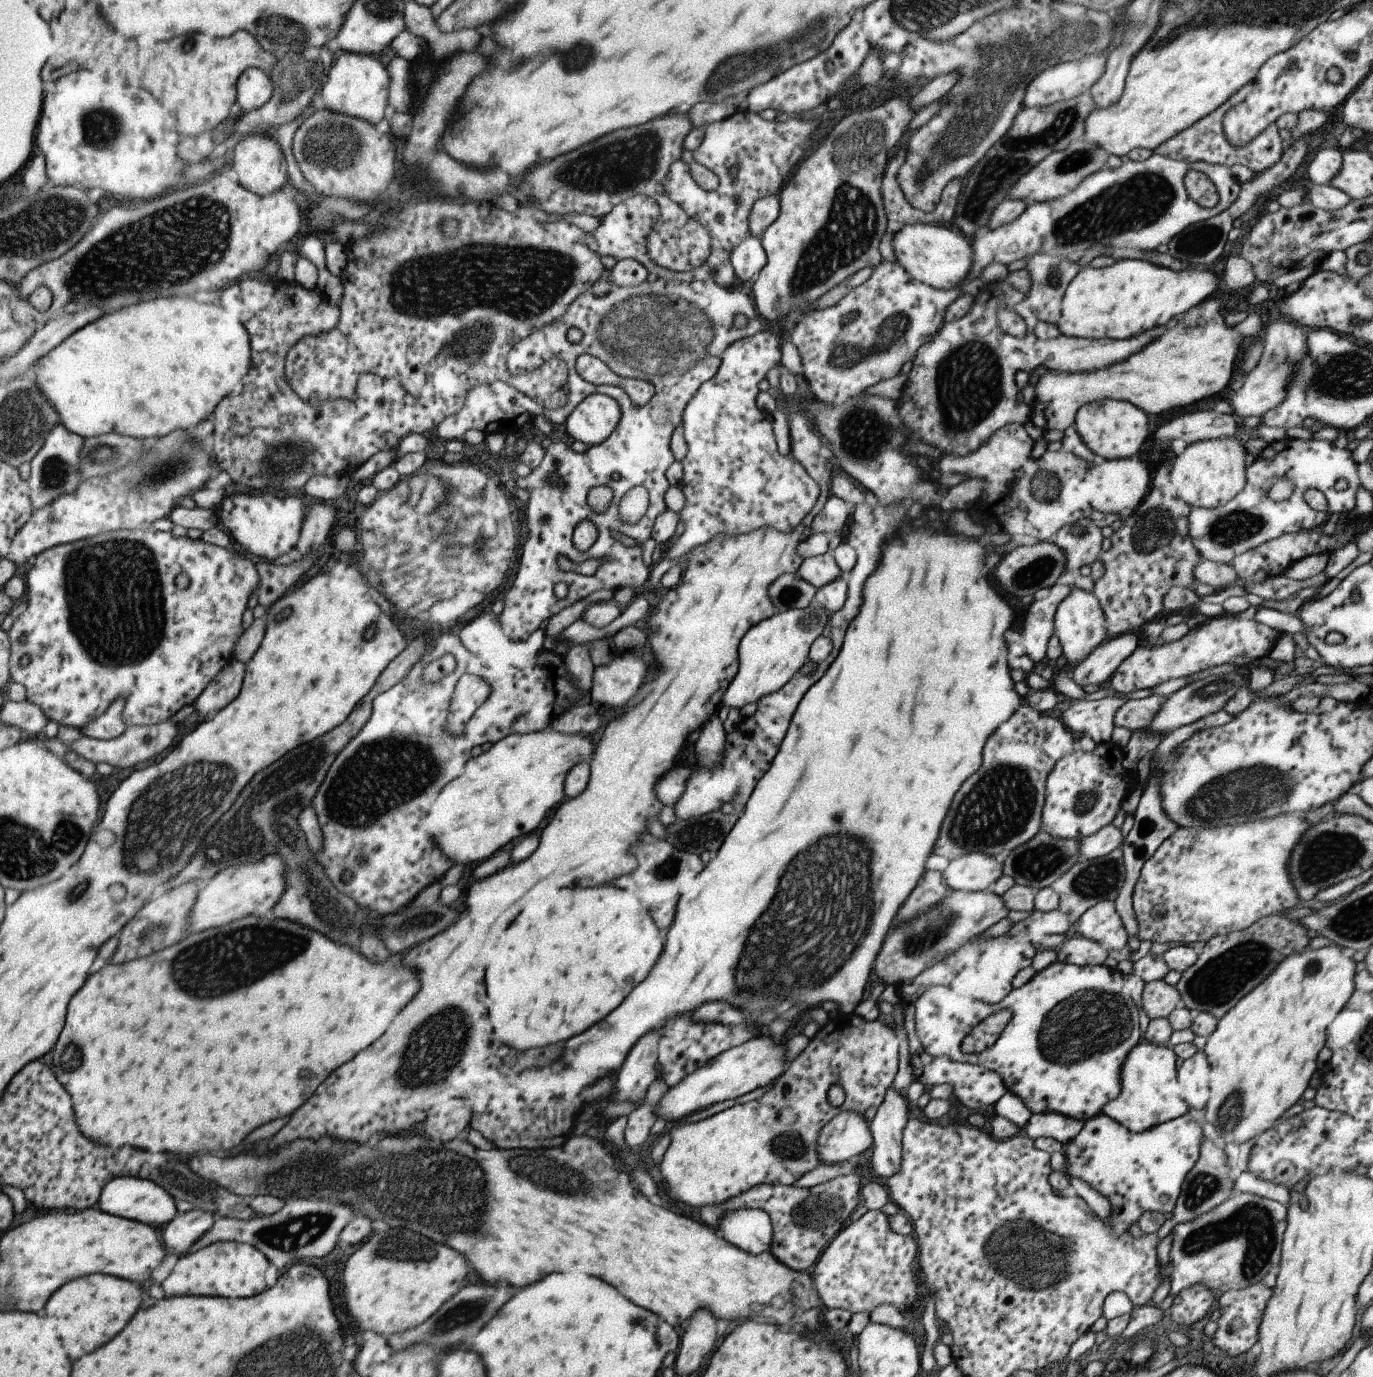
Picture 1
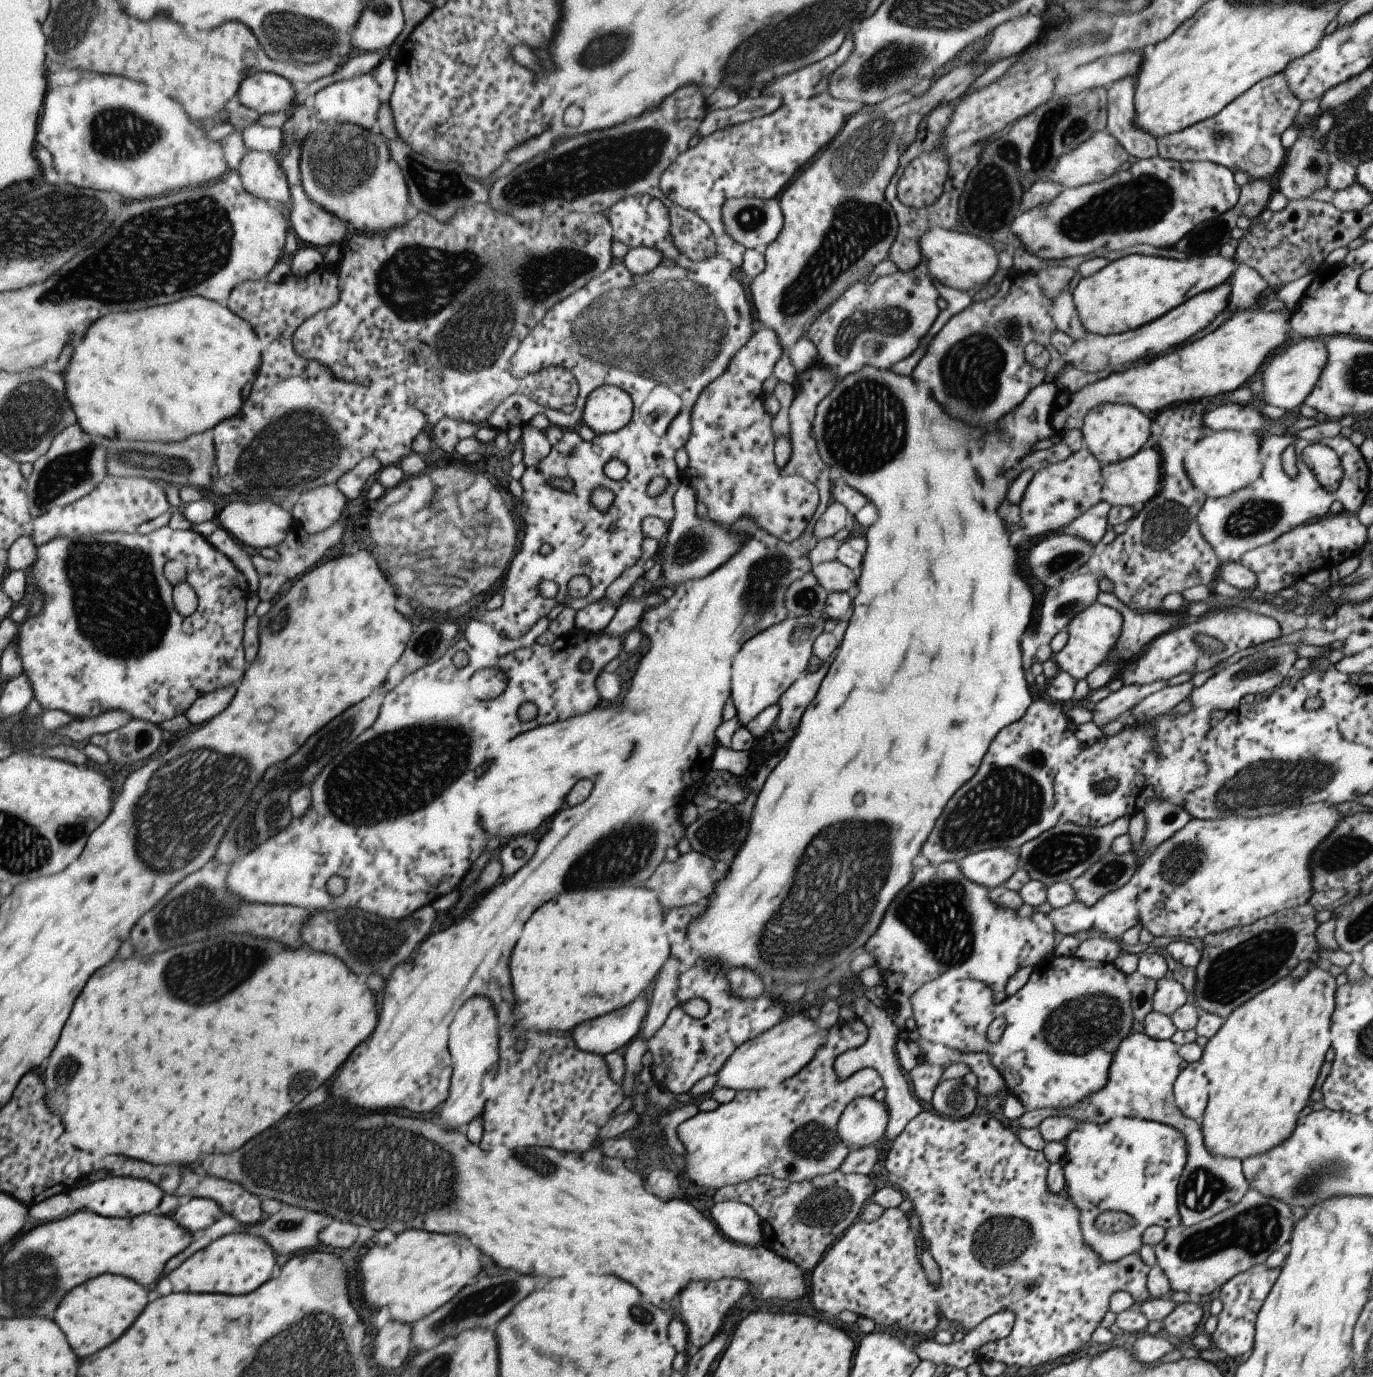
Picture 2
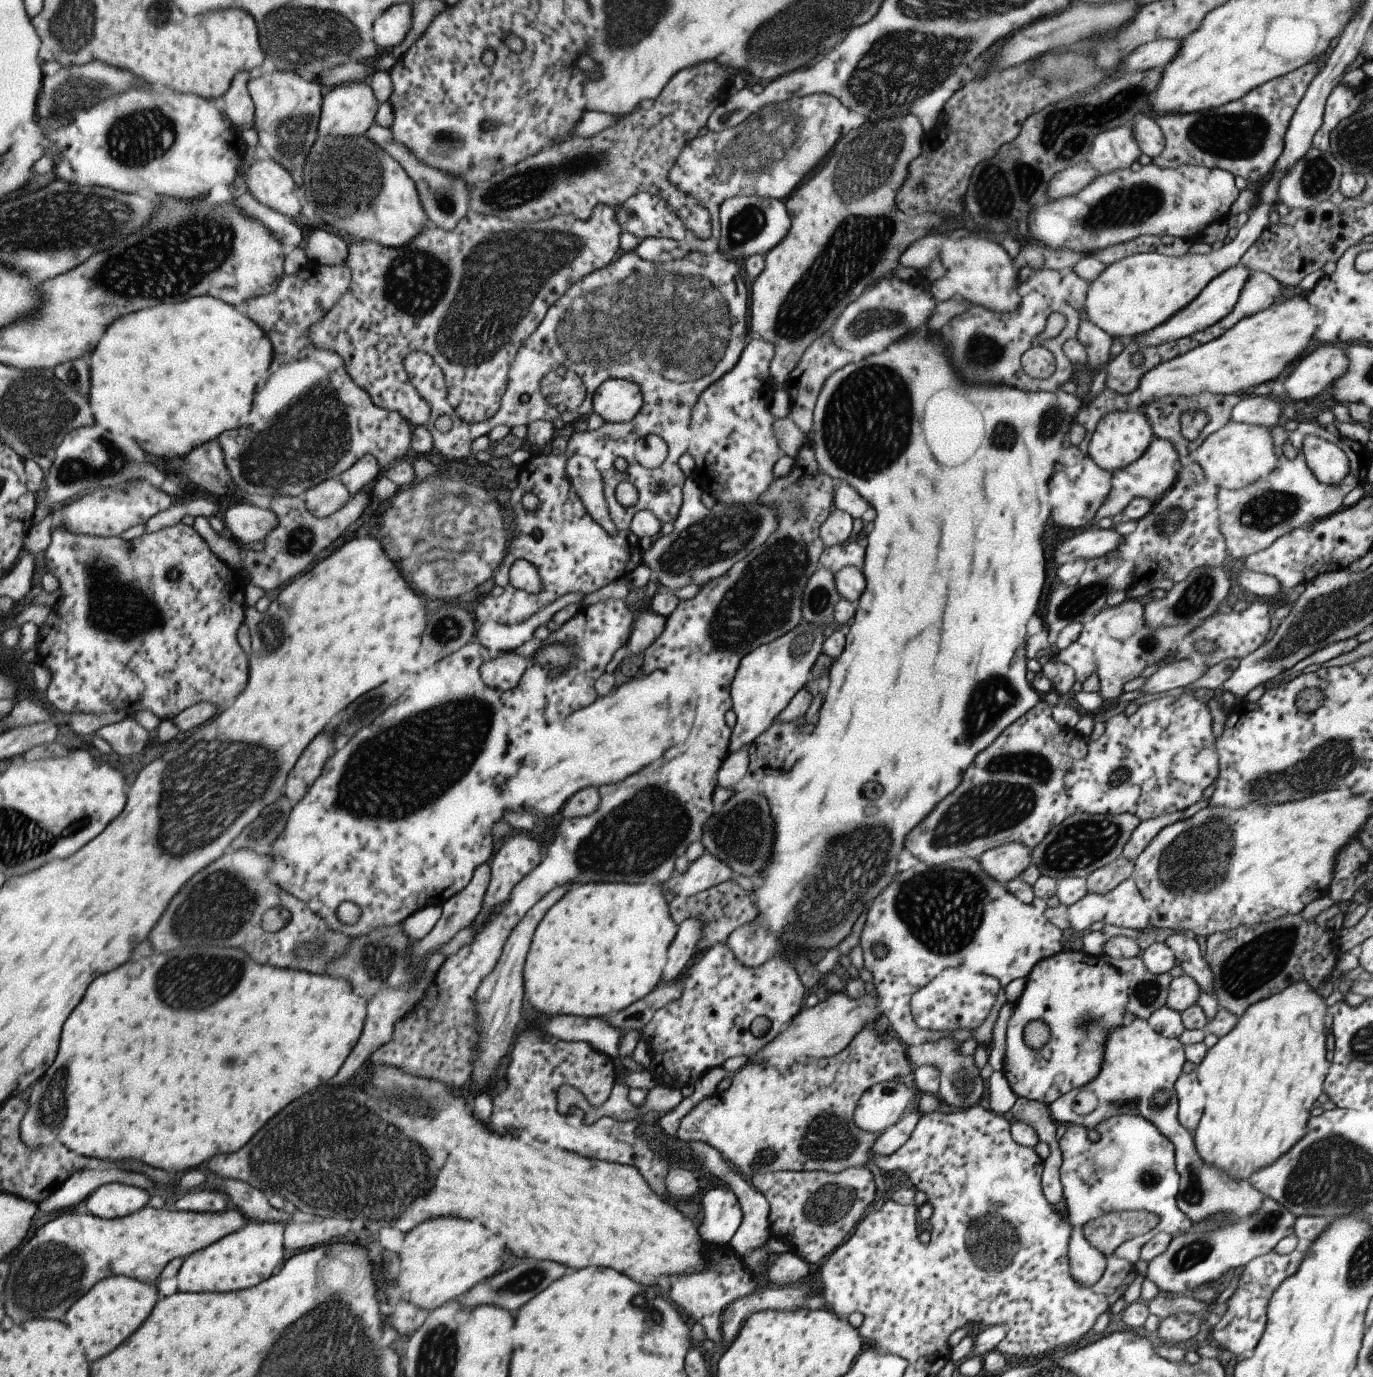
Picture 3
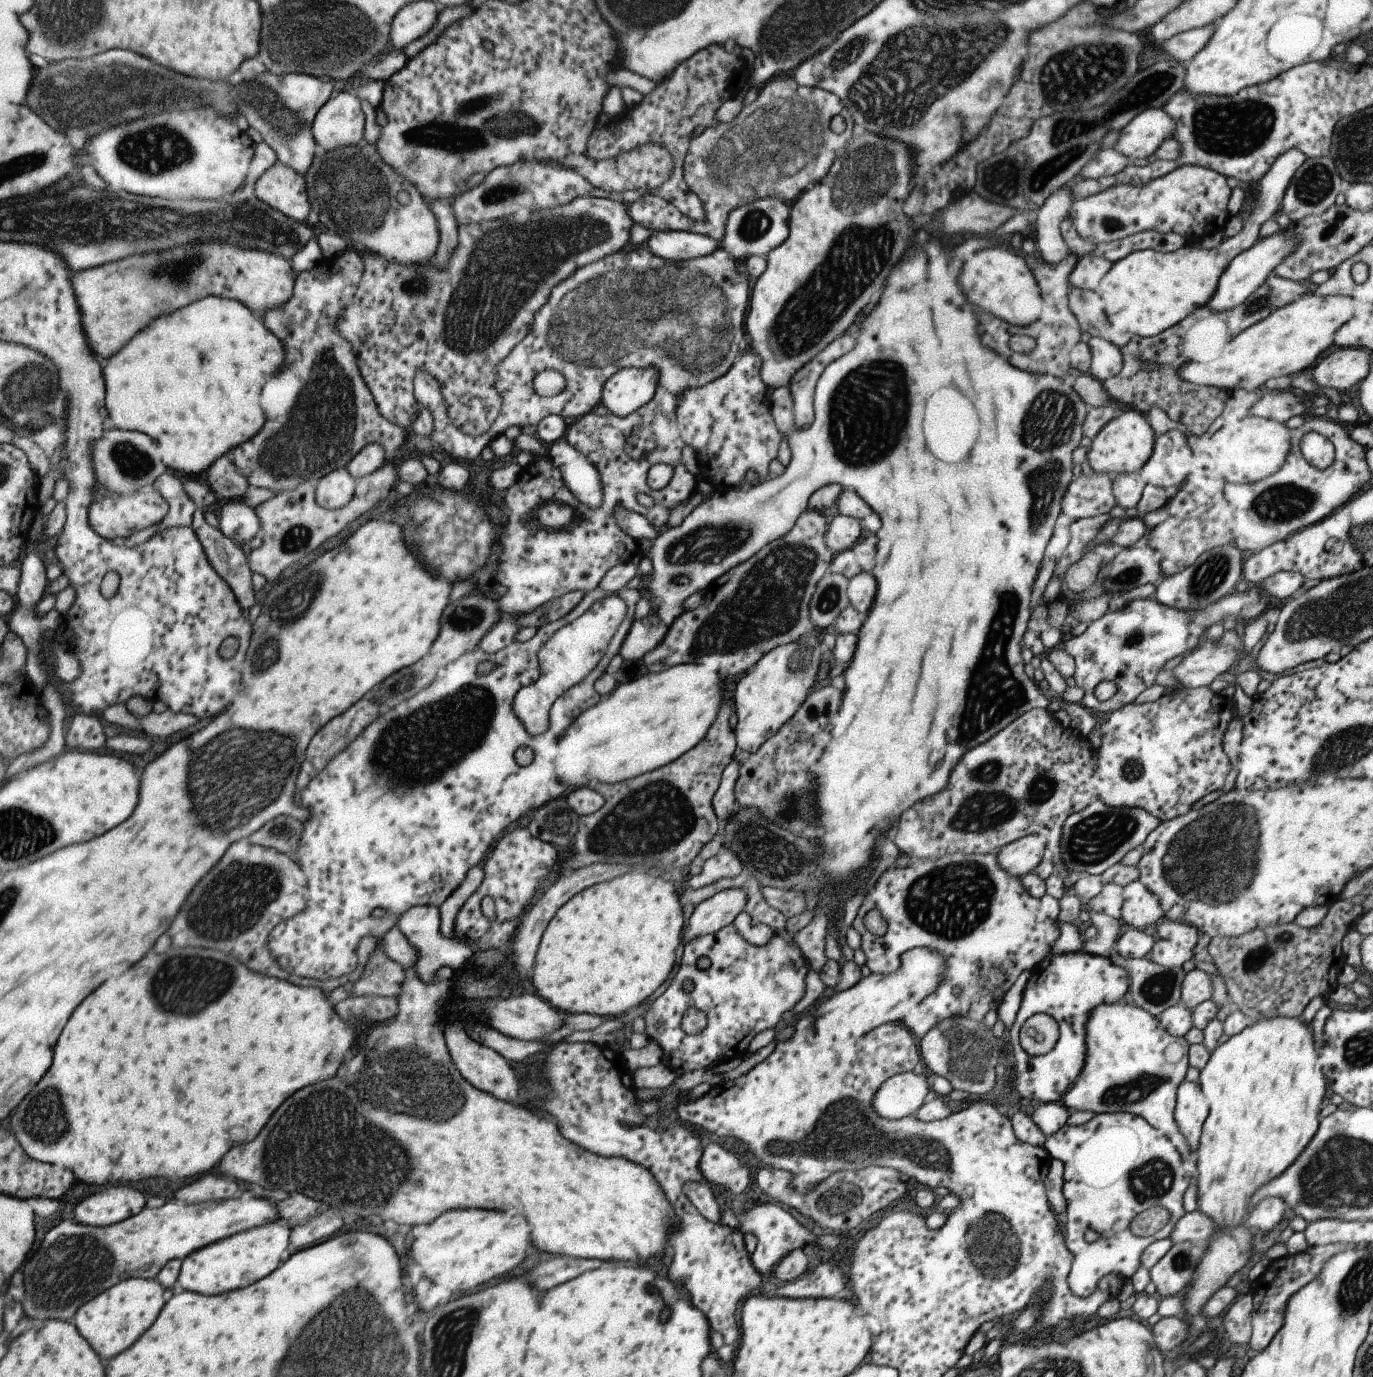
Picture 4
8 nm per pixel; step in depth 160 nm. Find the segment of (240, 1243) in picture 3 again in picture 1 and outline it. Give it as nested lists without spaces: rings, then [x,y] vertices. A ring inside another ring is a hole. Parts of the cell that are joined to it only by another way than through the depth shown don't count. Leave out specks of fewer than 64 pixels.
[[[221,1241],[177,1261],[171,1276],[163,1282],[167,1296],[257,1296],[267,1290],[270,1260],[251,1243]]]

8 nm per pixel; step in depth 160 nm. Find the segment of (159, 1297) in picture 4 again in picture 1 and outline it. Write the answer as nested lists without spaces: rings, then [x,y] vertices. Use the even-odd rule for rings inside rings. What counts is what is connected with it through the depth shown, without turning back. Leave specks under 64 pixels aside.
[[[85,1276],[81,1280],[73,1280],[67,1288],[61,1288],[47,1304],[47,1314],[61,1322],[61,1330],[65,1332],[67,1352],[71,1358],[77,1360],[79,1356],[91,1354],[97,1348],[111,1342],[137,1314],[143,1304],[143,1292],[137,1284],[129,1280],[121,1280],[117,1276]]]

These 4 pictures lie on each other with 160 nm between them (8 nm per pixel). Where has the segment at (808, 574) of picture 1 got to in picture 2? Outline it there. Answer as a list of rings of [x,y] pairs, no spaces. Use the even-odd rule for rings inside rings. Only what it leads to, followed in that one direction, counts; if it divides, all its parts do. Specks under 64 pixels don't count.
[[[830,561],[812,566],[816,582],[829,593],[843,593],[856,584],[857,573],[838,561]]]

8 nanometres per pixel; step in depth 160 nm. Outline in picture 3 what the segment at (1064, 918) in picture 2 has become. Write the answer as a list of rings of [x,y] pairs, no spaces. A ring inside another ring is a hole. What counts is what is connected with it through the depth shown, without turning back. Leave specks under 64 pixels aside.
[[[1085,893],[1073,906],[1069,905],[1069,924],[1075,932],[1087,930],[1089,924],[1098,920],[1103,920],[1106,913],[1108,902],[1107,894],[1103,893]]]

